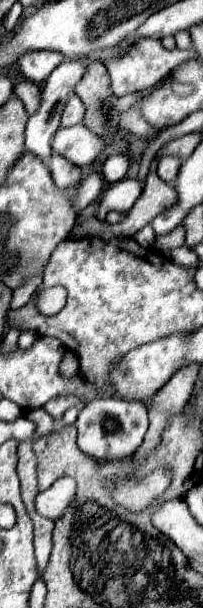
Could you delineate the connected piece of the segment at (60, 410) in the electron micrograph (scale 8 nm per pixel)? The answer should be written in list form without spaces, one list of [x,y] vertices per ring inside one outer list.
[[[57,396],[57,398],[51,398],[47,404],[45,404],[45,410],[55,418],[55,420],[61,420],[61,416],[65,414],[65,410],[69,410],[71,406],[77,406],[79,404],[79,398],[77,396]]]

